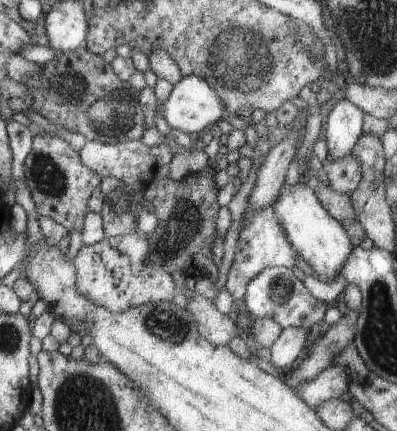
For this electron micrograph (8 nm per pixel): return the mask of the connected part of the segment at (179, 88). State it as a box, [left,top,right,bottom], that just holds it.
[159,75,226,135]

